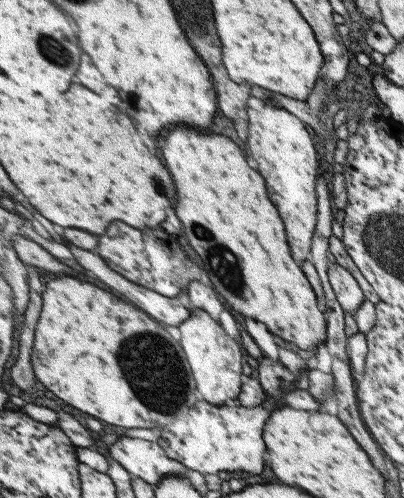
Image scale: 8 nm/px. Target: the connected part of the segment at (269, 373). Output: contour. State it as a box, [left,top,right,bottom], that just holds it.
[159,357,295,474]

